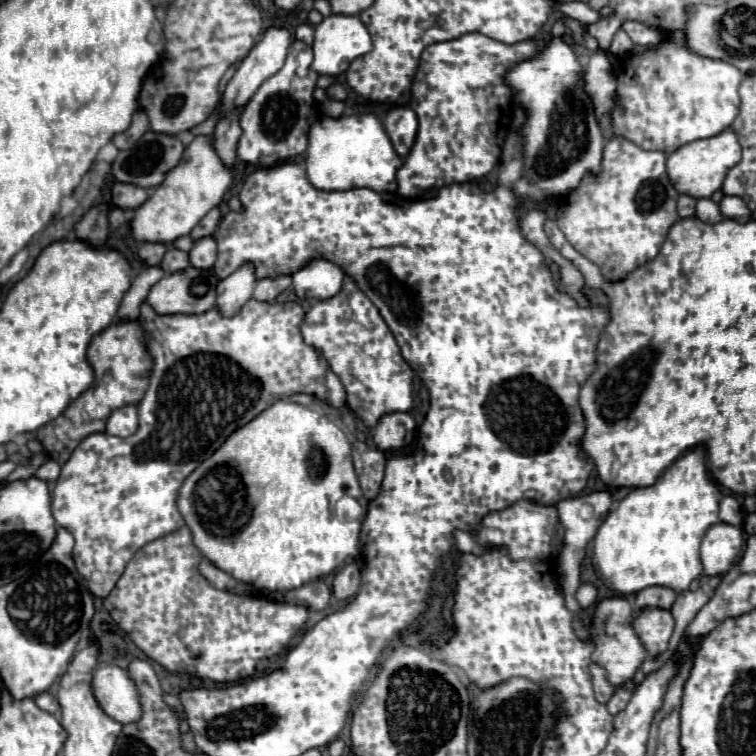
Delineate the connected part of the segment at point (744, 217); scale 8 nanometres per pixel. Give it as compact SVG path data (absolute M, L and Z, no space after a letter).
M724 197L720 201L720 209L722 215L726 219L736 219L736 221L748 221L752 217L750 209L746 207L746 203L740 197Z

